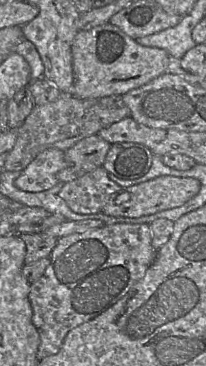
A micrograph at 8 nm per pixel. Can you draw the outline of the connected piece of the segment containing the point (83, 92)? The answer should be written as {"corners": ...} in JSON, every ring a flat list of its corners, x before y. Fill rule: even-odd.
{"corners":[[110,22,90,30,80,30,71,45,74,83,71,95,80,99,101,98,111,95,123,96,128,91,141,87,167,72,169,54,157,47,140,45]]}

